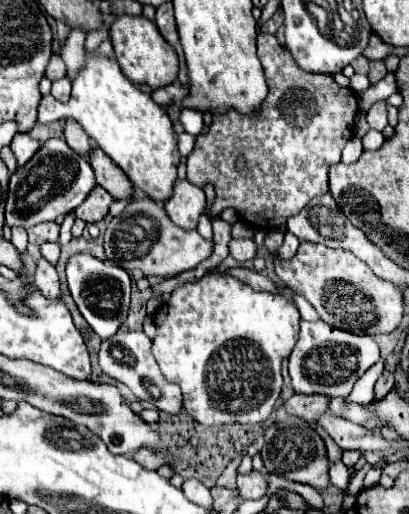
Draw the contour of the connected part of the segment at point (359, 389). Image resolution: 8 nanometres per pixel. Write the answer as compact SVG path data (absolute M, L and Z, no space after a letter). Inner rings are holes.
M380 360L374 368L370 368L354 386L352 394L346 398L346 402L358 402L358 404L370 404L374 400L374 384L378 380L378 376L382 374L384 368L384 360Z

